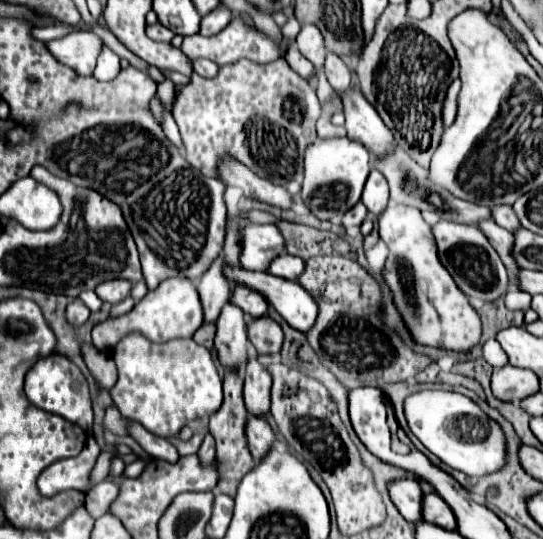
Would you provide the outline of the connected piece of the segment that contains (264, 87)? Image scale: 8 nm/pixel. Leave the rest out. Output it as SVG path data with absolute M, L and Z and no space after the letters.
M287 60L257 66L253 62L235 62L221 66L217 78L201 78L193 72L191 82L183 86L173 104L173 118L179 126L185 158L205 176L219 178L219 164L225 156L247 166L259 178L277 186L303 176L303 158L309 144L317 140L315 122L321 106L315 88L305 78L289 70Z

